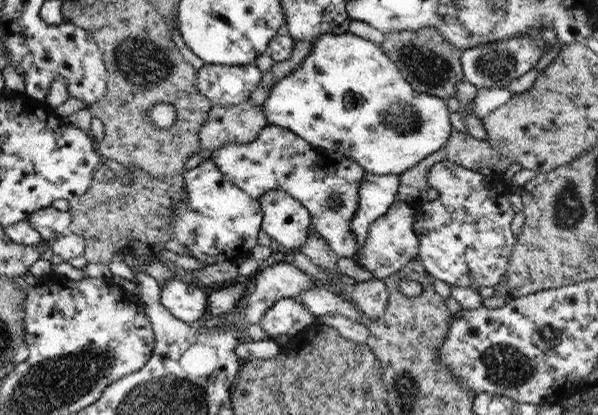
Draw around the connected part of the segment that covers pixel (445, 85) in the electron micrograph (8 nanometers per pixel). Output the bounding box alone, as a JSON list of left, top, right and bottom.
[378,30,463,99]

